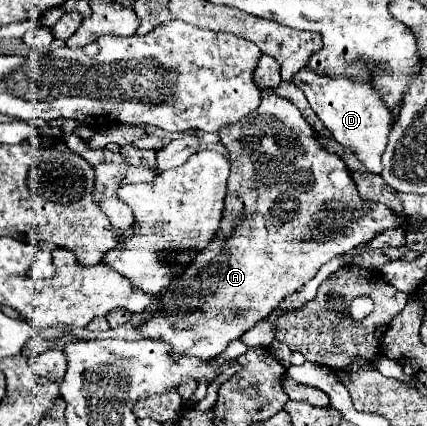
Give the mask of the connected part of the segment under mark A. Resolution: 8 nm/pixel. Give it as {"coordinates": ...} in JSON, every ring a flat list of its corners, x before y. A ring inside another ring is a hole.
{"coordinates":[[263,88,261,96,261,106,251,116,245,116,235,128,219,132,221,142,229,150,231,174,217,236,195,256,183,274,171,280,157,310,151,312,149,320,139,328,147,338,159,338,171,344,175,354,199,356,205,360,217,358,225,352,229,342,267,318,287,292,299,290,317,268,359,244,367,244,371,236,401,226,399,218,387,206,367,202,359,196,345,162,317,142,315,130,295,104,275,96,269,88],[241,306,249,310,243,312,245,316,235,316,235,308]]}

